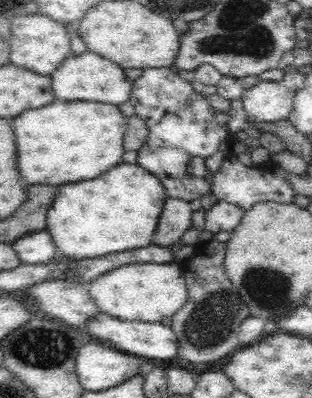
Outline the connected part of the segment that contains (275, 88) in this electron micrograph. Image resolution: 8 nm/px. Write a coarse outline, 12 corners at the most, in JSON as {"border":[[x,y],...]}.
{"border":[[258,80],[241,100],[248,118],[263,126],[286,120],[295,91]]}

